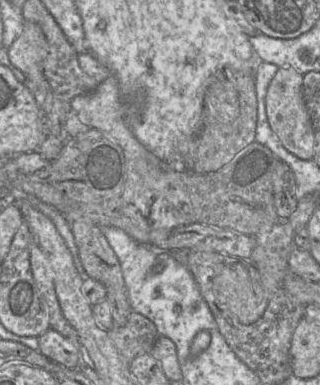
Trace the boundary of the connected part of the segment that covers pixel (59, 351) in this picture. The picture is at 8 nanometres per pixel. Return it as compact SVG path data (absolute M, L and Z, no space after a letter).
M52 328L38 337L39 352L54 363L66 368L78 368L79 359L75 346Z

